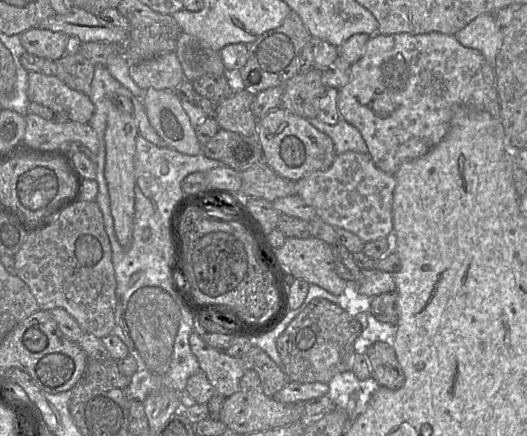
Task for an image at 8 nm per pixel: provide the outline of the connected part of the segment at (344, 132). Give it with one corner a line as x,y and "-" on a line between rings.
317,117
307,120
309,120
311,125
317,130
331,138
336,155
340,155
348,151
363,154
369,153
368,147
359,130
344,119
341,118
339,122
334,125
323,123

